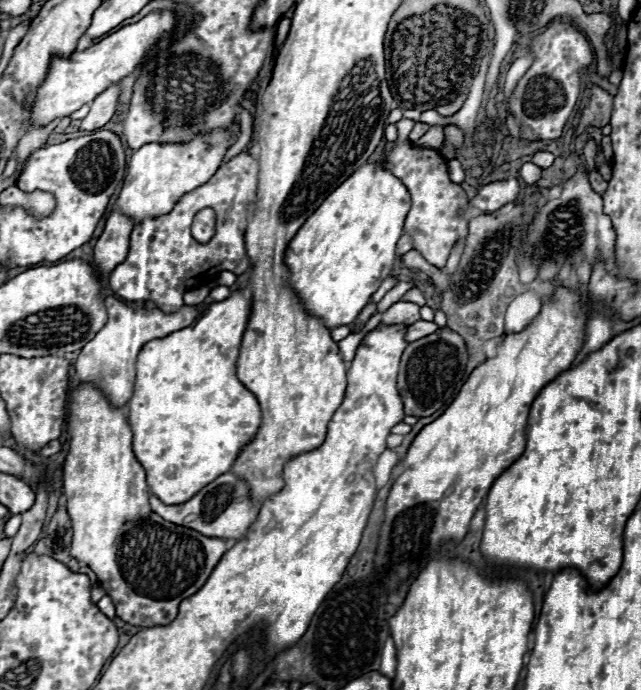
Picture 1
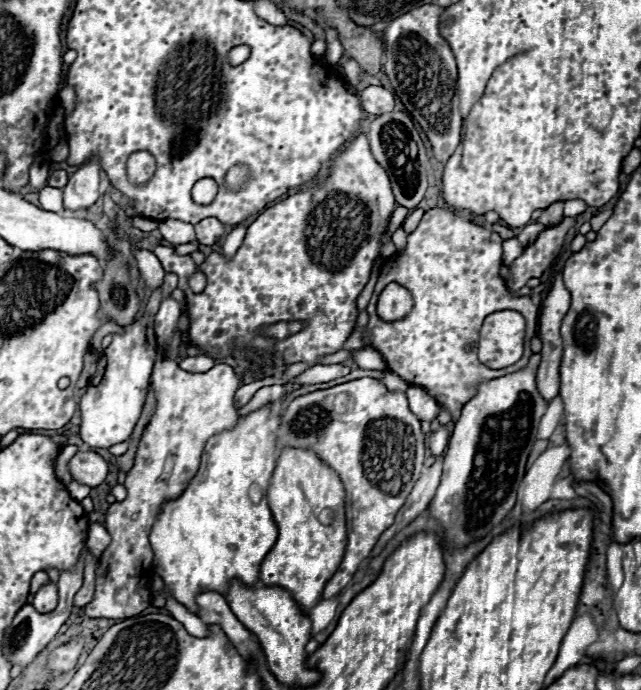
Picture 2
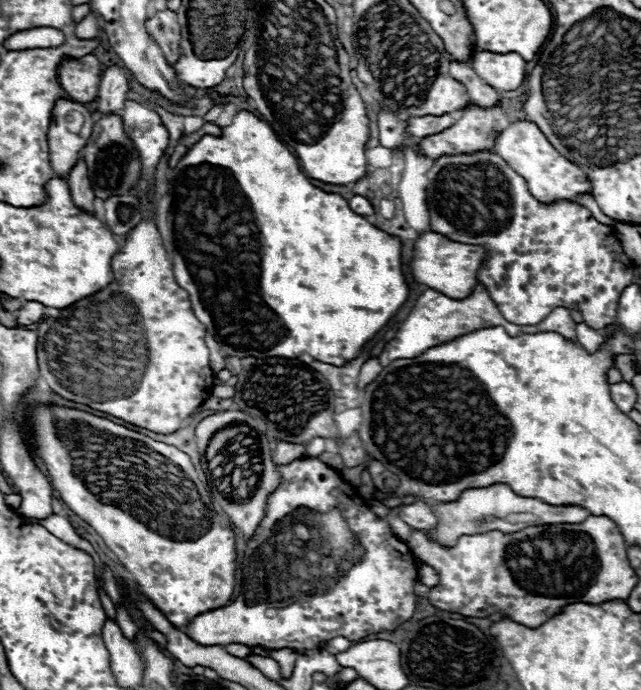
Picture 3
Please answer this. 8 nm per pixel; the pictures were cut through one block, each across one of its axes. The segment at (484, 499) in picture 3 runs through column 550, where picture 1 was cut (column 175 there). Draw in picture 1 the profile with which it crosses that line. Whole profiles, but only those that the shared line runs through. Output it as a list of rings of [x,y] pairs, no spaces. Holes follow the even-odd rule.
[[[226,472],[226,474],[218,476],[212,484],[202,488],[192,500],[188,500],[184,504],[168,506],[162,500],[158,500],[154,494],[150,494],[150,506],[164,520],[168,520],[172,524],[178,524],[178,526],[186,524],[186,518],[190,514],[194,514],[198,532],[202,532],[206,536],[212,536],[212,538],[224,538],[224,540],[228,540],[228,538],[240,540],[248,532],[248,528],[252,526],[252,522],[258,516],[258,508],[248,498],[248,486],[238,476],[234,476],[232,472]]]

